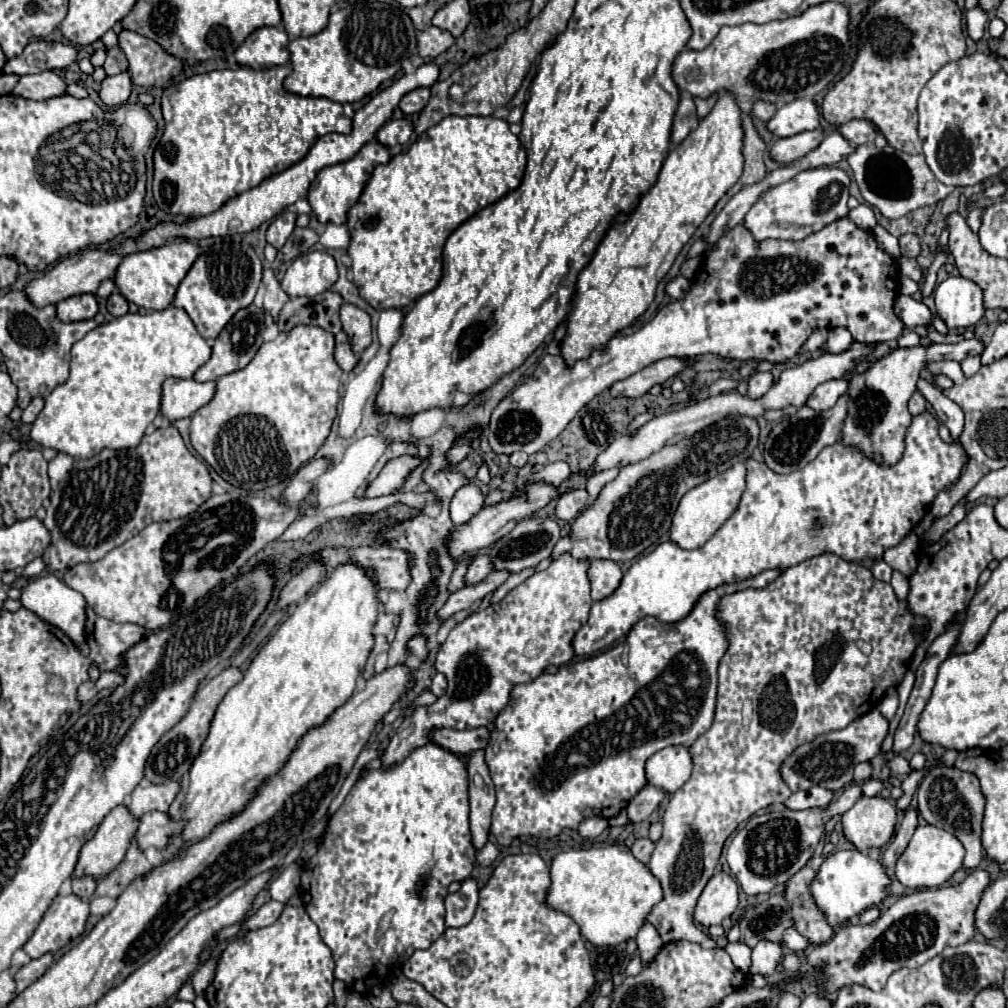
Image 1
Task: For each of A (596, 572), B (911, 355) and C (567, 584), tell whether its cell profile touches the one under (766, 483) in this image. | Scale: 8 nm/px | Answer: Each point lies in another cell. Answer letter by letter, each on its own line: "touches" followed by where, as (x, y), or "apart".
A: touches (613, 590)
B: touches (873, 457)
C: touches (579, 628)

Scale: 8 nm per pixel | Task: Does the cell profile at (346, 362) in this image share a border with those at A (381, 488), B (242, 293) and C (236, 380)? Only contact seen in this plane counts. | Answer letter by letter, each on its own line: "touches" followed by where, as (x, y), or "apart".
A: apart
B: apart
C: touches (334, 359)

